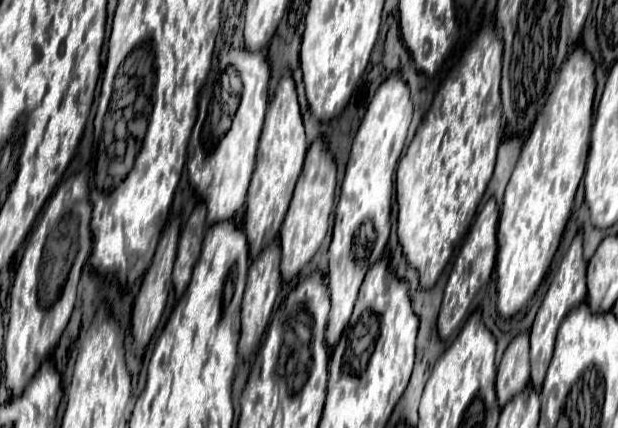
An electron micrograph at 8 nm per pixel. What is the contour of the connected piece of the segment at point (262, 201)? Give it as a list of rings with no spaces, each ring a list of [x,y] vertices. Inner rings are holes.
[[[284,70],[274,96],[268,102],[268,112],[264,120],[264,128],[260,134],[258,154],[256,154],[256,168],[250,180],[248,188],[248,200],[246,200],[246,216],[244,216],[244,230],[248,236],[250,246],[250,258],[258,256],[260,250],[270,244],[280,230],[280,224],[284,220],[284,214],[288,210],[296,178],[300,174],[304,154],[306,154],[306,136],[302,126],[302,114],[298,106],[296,96],[296,84],[290,70]]]

